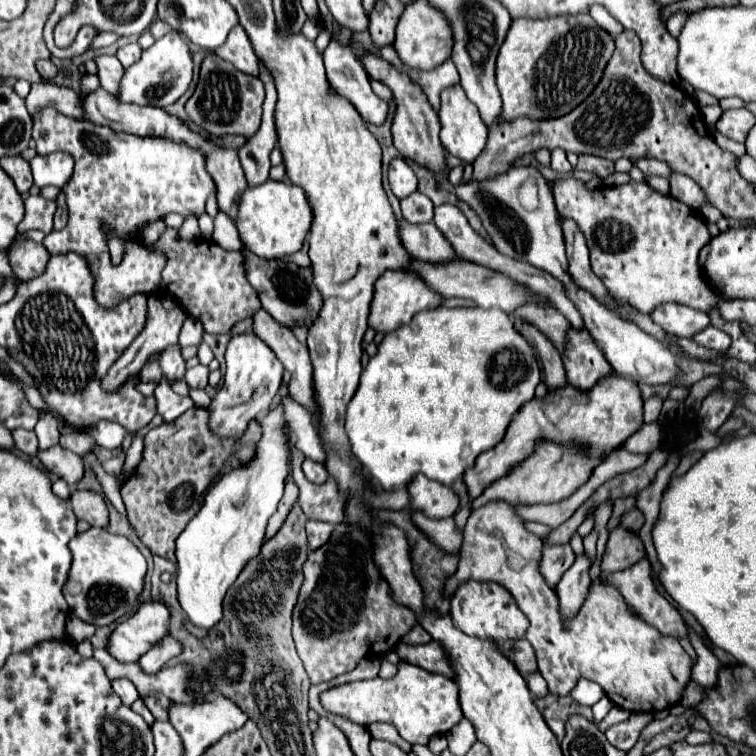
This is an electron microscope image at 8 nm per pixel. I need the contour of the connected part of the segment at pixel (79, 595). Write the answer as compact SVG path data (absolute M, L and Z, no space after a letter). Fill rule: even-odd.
M89 528L87 532L77 534L69 542L69 548L73 552L73 566L65 584L65 596L75 616L95 626L107 626L127 612L131 614L137 610L147 574L147 560L133 542L125 536L111 534L105 528Z

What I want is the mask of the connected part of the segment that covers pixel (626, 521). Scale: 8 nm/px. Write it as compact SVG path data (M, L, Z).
M633 508L631 512L625 514L625 518L621 518L621 524L619 524L619 526L627 528L627 530L631 530L631 532L637 532L637 530L641 530L643 522L645 522L643 512L641 512L639 508Z

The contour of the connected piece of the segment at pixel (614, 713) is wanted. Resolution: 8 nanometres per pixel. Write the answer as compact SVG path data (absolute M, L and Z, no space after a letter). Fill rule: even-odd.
M613 706L611 710L609 710L609 714L599 722L599 726L601 726L601 730L605 732L609 726L613 726L613 724L619 724L619 722L625 722L627 718L631 716L631 712L627 712L627 710L623 710L623 708L619 708L619 706Z

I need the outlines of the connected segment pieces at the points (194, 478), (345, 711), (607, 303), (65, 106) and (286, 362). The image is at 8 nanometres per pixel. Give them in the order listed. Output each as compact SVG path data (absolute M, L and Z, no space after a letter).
M193 406L175 422L165 422L145 434L143 458L135 476L121 486L121 496L139 540L151 554L175 562L175 538L185 530L187 522L199 512L207 488L223 474L249 464L255 458L255 446L261 440L259 420L251 420L243 436L219 438L211 434L209 412Z
M407 662L397 664L393 678L359 680L341 686L327 688L319 696L323 708L331 714L339 714L357 724L391 722L409 744L427 744L433 734L447 734L461 718L461 706L457 700L457 684L441 674L431 674L419 666Z
M563 220L563 236L567 260L569 260L569 270L567 272L569 272L571 280L579 288L589 292L601 306L611 310L615 316L623 318L619 308L625 306L625 304L619 302L615 296L611 296L611 292L607 292L603 282L591 272L589 250L585 246L585 240L583 240L583 234L579 232L579 228L575 228L575 224L571 224L569 220Z
M51 82L31 84L31 92L25 102L31 116L39 114L43 108L53 108L61 114L75 116L79 120L83 118L83 112L79 110L79 96L67 86L57 86Z
M263 308L253 312L253 332L271 346L285 370L291 372L289 394L315 414L315 400L311 392L311 360L307 356L307 346L301 344L287 326L279 324Z

